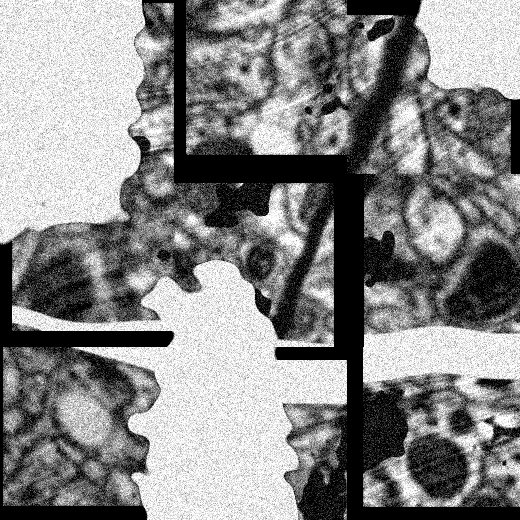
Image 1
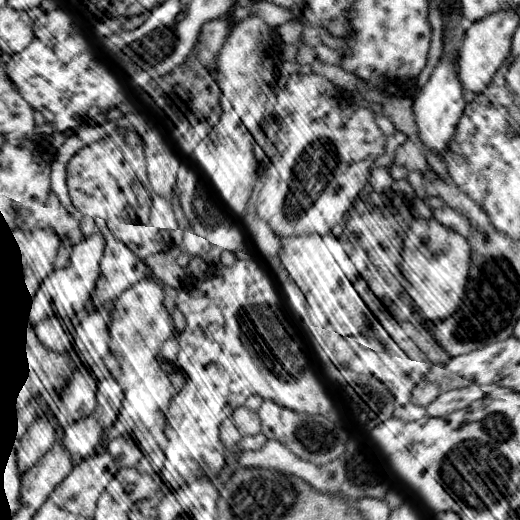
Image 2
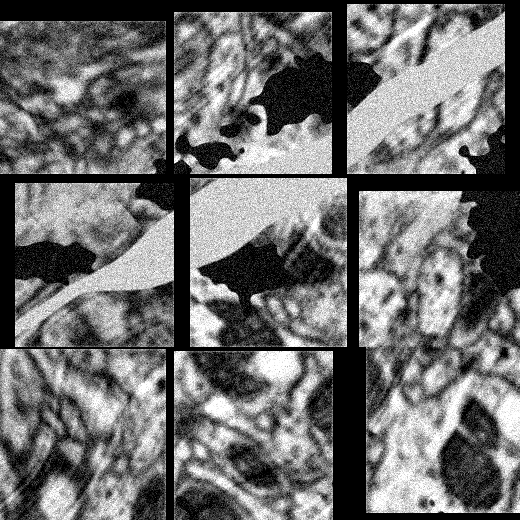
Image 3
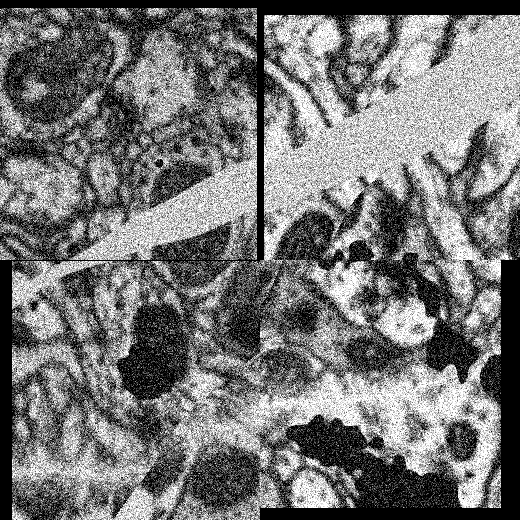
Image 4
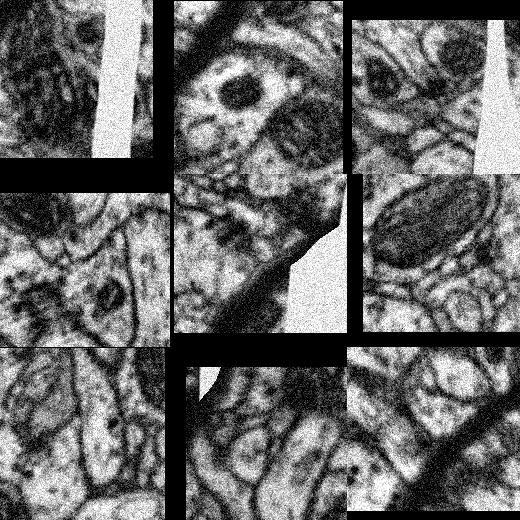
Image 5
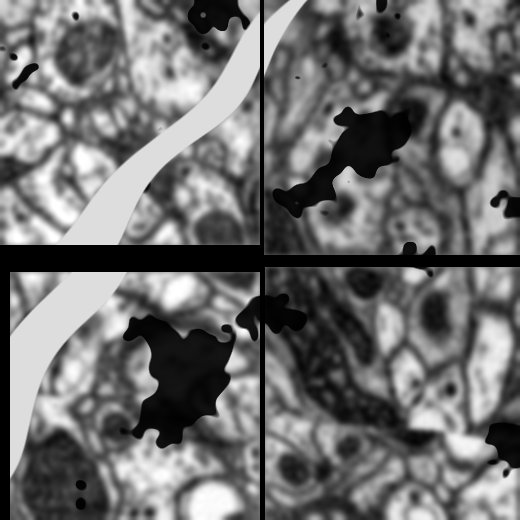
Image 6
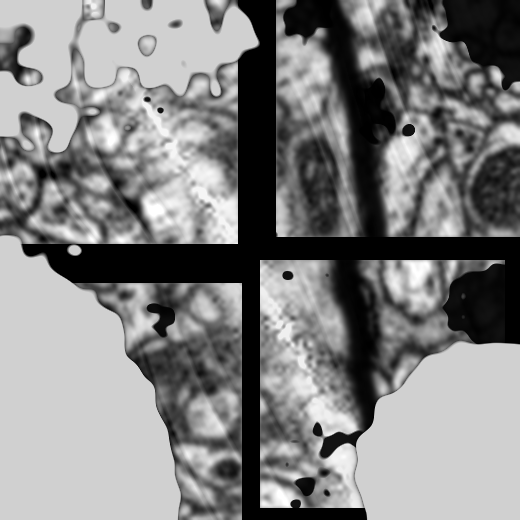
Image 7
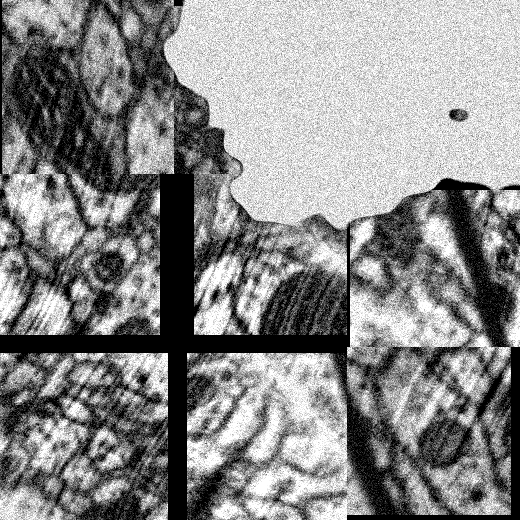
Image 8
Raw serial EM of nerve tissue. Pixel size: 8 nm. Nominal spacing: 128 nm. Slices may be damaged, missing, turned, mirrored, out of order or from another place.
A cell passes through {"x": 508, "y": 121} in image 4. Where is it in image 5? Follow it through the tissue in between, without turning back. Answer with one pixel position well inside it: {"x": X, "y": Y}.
{"x": 280, "y": 500}

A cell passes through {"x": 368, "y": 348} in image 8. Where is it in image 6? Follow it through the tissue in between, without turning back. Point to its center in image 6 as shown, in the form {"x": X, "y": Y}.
{"x": 407, "y": 377}

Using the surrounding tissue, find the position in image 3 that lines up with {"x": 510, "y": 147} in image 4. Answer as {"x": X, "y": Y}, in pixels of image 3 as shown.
{"x": 455, "y": 120}

